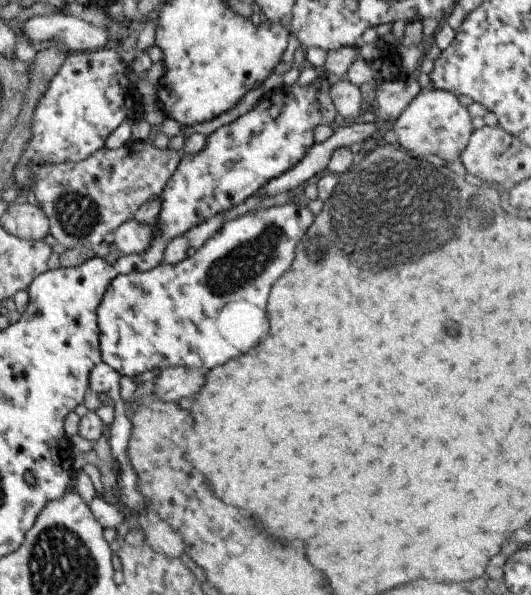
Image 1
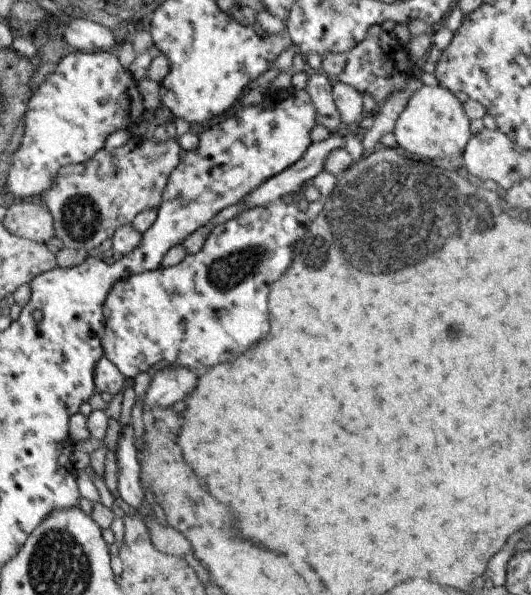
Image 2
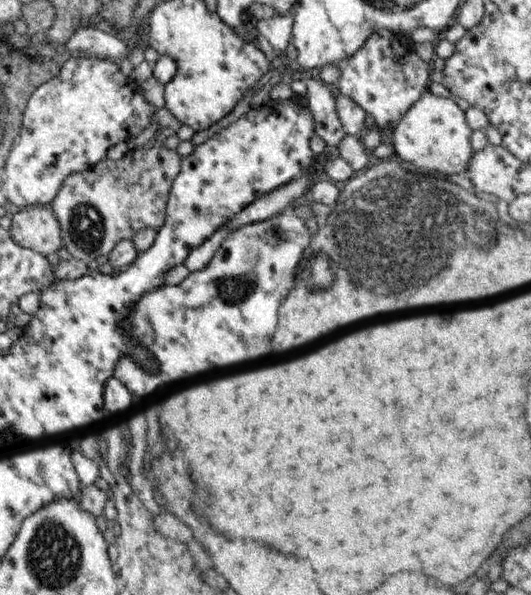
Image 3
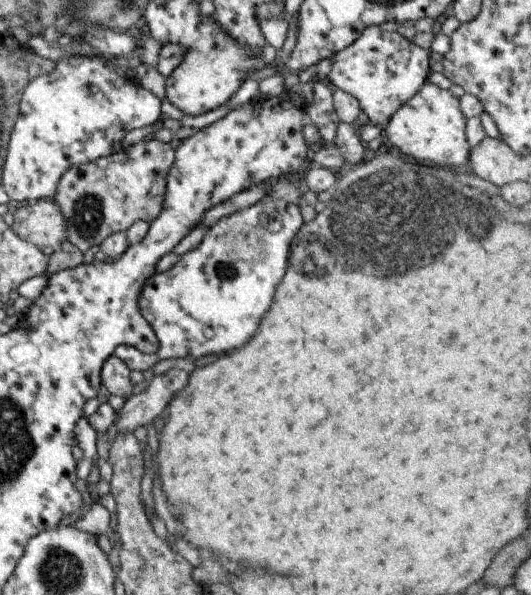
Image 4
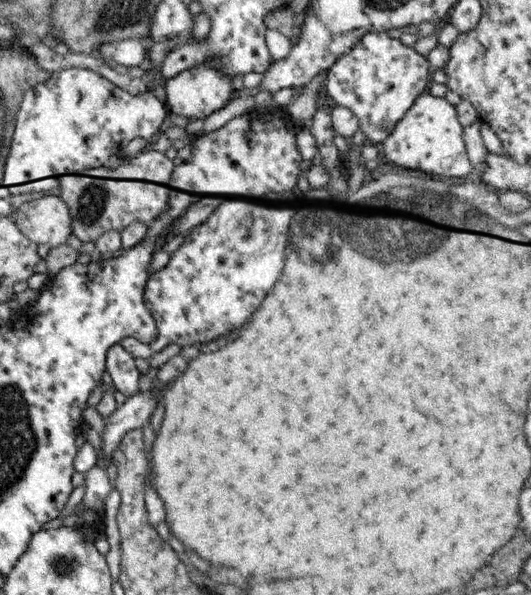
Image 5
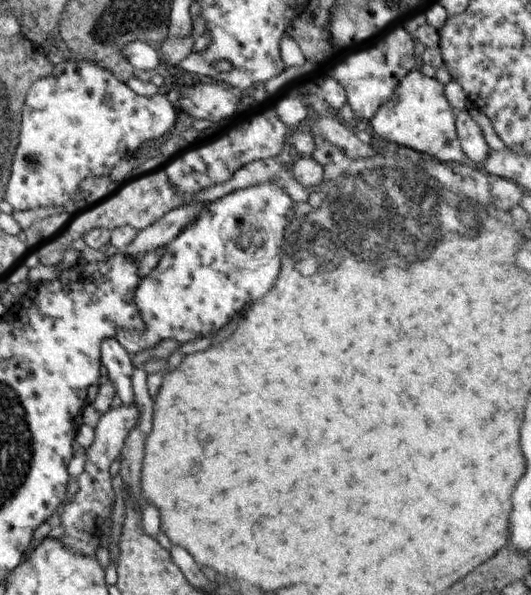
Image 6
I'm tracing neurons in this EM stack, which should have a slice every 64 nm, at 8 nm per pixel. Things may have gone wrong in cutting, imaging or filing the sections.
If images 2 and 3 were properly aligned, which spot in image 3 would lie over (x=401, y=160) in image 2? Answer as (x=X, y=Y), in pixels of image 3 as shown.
(x=404, y=171)

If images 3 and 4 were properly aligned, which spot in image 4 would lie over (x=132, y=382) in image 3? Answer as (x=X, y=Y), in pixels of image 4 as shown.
(x=125, y=360)

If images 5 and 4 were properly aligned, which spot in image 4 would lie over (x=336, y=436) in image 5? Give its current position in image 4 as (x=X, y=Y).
(x=336, y=442)

